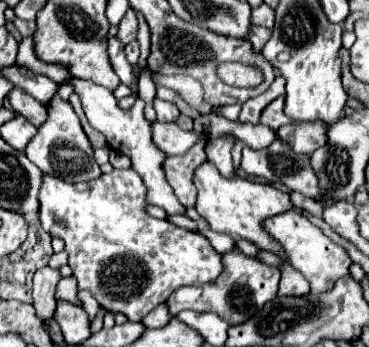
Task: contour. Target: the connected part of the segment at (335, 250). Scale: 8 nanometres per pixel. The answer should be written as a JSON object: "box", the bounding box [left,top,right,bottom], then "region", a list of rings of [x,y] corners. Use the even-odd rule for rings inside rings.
{"box":[262,210,352,294],"region":[[[288,210],[288,212],[282,212],[278,216],[264,220],[262,226],[284,248],[292,268],[296,268],[298,272],[304,274],[304,278],[310,282],[310,286],[312,286],[312,290],[316,290],[316,294],[332,290],[334,288],[332,284],[348,274],[350,264],[352,264],[348,252],[342,246],[334,244],[328,236],[324,236],[324,232],[318,226],[314,226],[308,218]]]}

